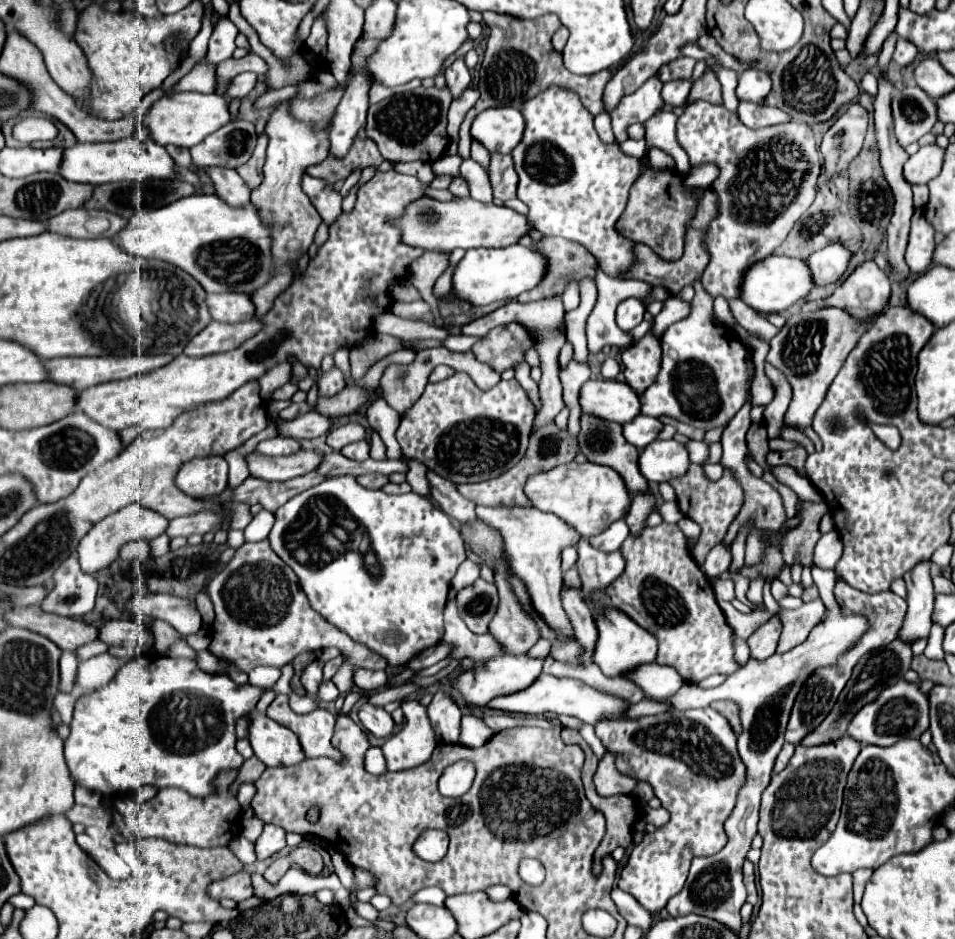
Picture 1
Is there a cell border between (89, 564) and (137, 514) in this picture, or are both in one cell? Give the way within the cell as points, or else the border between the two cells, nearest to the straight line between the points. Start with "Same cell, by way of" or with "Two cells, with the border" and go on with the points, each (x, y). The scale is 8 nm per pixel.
Same cell, by way of (118, 532)

